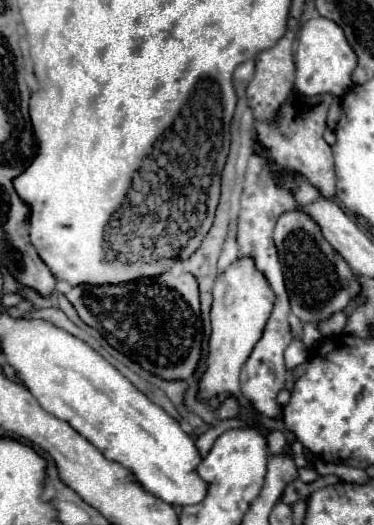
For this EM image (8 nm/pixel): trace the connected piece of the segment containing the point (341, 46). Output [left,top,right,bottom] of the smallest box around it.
[295,18,357,96]

